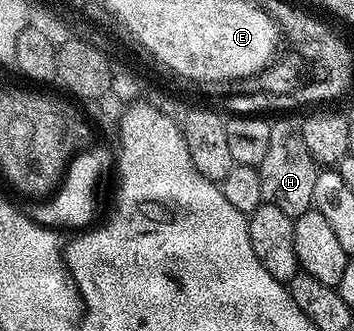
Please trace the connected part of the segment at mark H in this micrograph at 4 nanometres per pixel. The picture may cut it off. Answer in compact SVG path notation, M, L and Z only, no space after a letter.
M280 117L270 129L270 145L266 148L266 157L262 157L258 168L262 181L262 200L270 205L278 205L282 213L293 217L313 210L314 181L318 170L317 161L306 149L299 122L291 123L290 118Z

